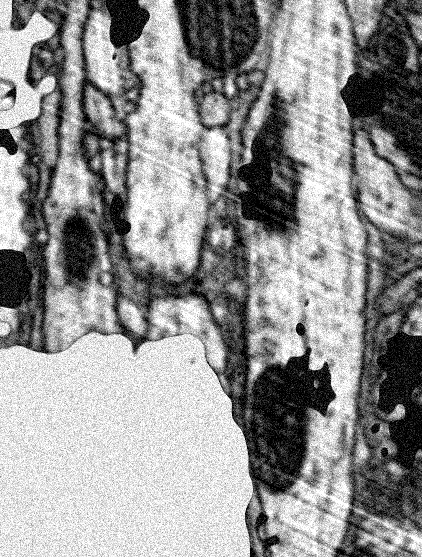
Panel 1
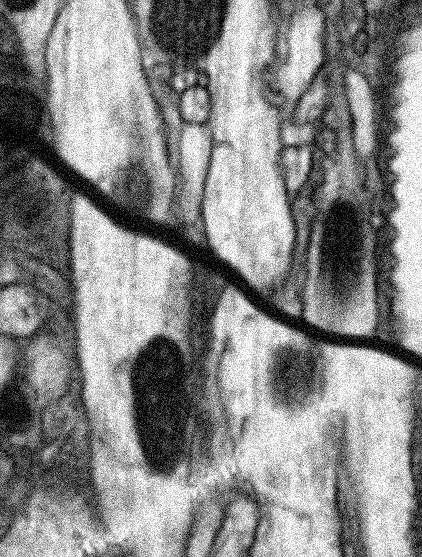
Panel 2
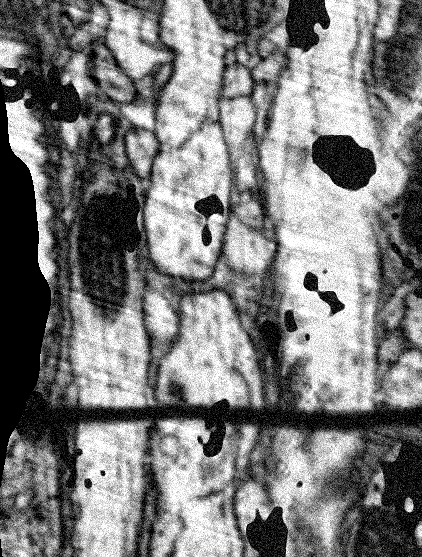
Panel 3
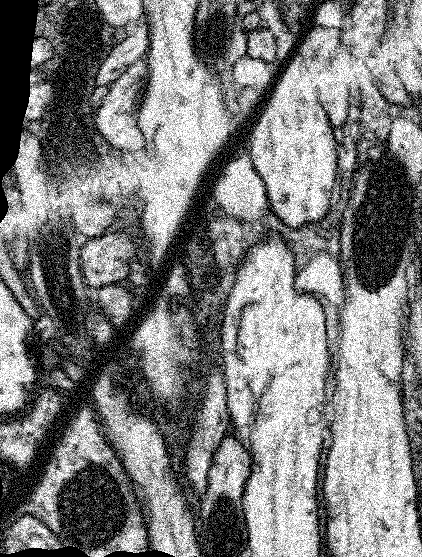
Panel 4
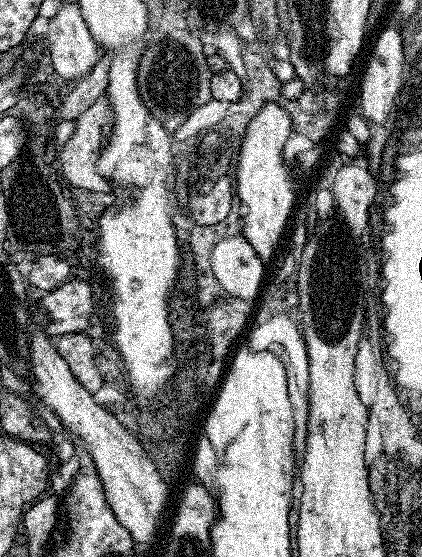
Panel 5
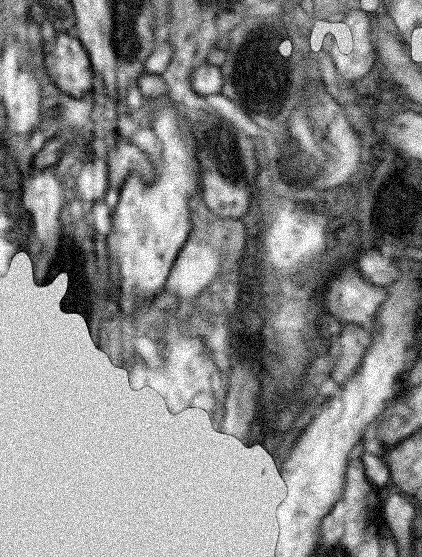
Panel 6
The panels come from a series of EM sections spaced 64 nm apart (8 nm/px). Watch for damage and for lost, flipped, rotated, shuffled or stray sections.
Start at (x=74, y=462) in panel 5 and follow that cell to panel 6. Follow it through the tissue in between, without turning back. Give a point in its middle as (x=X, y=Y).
(x=376, y=474)

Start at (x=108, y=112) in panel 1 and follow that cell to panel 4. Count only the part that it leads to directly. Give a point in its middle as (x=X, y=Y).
(x=364, y=25)

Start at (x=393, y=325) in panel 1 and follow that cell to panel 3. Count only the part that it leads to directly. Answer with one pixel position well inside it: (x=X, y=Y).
(x=392, y=348)

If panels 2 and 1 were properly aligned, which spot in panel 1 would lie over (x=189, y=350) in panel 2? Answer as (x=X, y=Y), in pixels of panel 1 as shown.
(x=249, y=378)

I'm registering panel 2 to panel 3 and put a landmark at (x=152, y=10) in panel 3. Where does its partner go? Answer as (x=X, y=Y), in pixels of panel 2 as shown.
(x=275, y=30)

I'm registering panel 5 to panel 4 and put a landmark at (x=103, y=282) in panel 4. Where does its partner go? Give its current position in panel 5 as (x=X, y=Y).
(x=56, y=334)

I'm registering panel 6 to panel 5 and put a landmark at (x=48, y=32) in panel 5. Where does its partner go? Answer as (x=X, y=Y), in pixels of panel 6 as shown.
(x=378, y=30)

